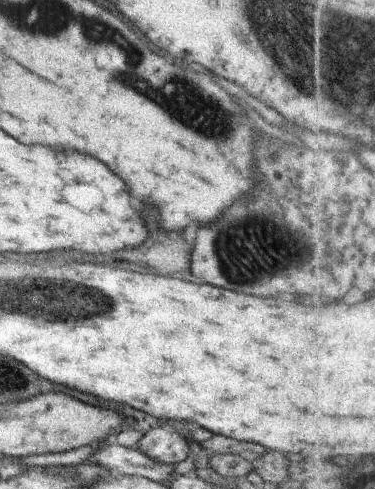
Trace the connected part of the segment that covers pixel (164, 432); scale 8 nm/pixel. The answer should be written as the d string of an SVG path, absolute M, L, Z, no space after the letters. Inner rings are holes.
M157 427L147 431L137 441L137 451L163 465L173 465L187 456L189 441L185 441L171 427Z

